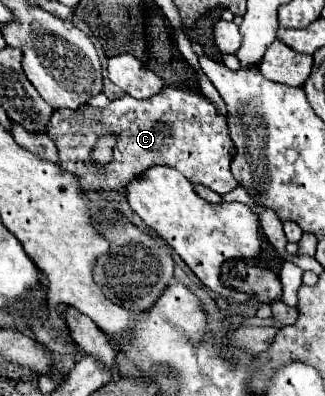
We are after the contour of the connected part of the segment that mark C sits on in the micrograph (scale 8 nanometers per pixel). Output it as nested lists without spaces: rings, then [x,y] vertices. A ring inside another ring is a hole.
[[[163,88],[155,98],[135,100],[125,94],[105,108],[83,104],[77,110],[55,110],[47,134],[59,150],[61,166],[81,178],[83,190],[121,190],[151,166],[175,168],[191,184],[203,184],[217,194],[227,194],[239,186],[229,172],[231,138],[227,122],[217,116],[215,106],[205,96],[191,90]],[[103,136],[115,136],[117,142],[113,160],[99,168],[91,152]]]

